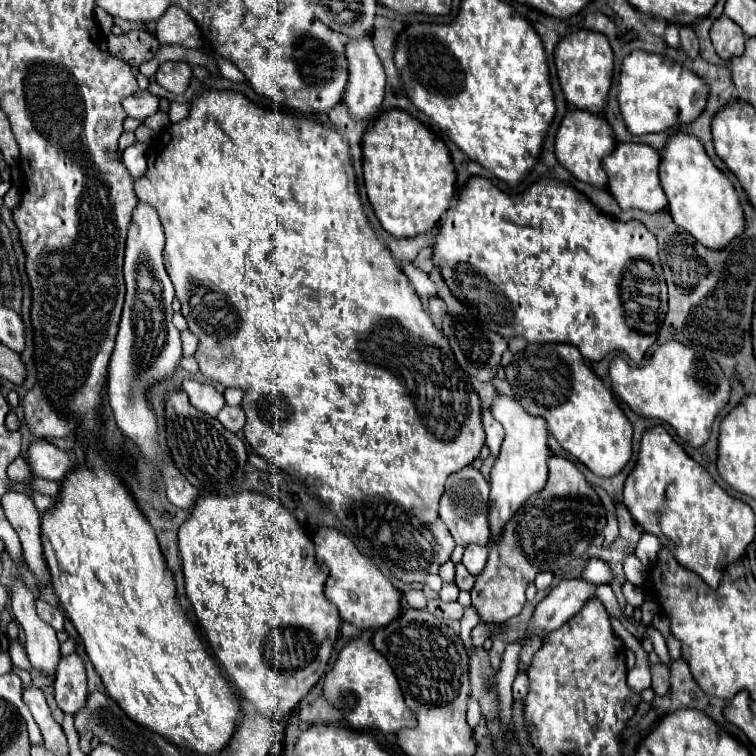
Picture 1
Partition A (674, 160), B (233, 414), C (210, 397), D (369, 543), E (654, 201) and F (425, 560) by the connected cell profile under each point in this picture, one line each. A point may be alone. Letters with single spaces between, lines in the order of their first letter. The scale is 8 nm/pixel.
A
B
C
D F
E

